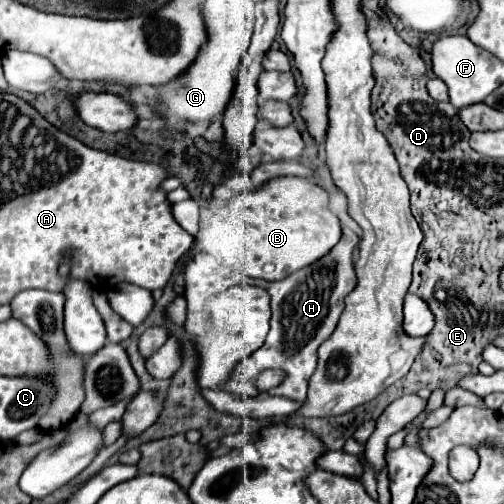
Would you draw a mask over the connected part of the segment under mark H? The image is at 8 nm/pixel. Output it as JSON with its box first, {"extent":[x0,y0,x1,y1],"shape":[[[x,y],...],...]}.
{"extent":[220,227,358,401],"shape":[[[344,227],[340,243],[326,257],[318,259],[306,269],[274,283],[266,283],[262,279],[250,279],[252,285],[266,289],[268,295],[272,297],[270,333],[266,337],[266,343],[256,353],[252,353],[250,357],[242,359],[236,365],[236,369],[220,389],[236,393],[240,397],[256,397],[254,381],[258,373],[268,367],[270,369],[274,367],[286,371],[286,381],[270,389],[270,395],[290,397],[292,401],[304,401],[308,381],[316,369],[316,359],[318,359],[316,349],[336,329],[340,313],[344,311],[344,297],[356,287],[356,273],[352,267],[352,253],[356,243],[358,235],[352,233],[348,227]]]}

